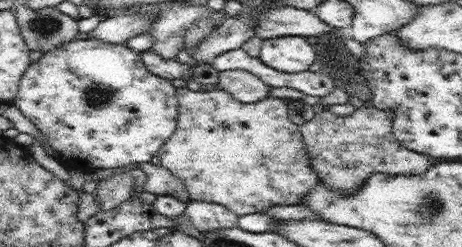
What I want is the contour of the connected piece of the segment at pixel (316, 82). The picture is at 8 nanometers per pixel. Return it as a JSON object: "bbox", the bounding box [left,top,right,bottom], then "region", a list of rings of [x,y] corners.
{"bbox":[210,48,336,96],"region":[[[236,48],[236,50],[230,50],[230,52],[224,52],[220,56],[216,56],[212,62],[210,62],[218,72],[224,72],[224,70],[246,70],[246,72],[252,72],[256,74],[264,84],[272,86],[272,88],[294,88],[298,92],[304,92],[308,96],[326,96],[330,94],[336,86],[334,86],[334,80],[326,74],[326,72],[296,72],[296,74],[288,74],[288,72],[278,72],[266,64],[262,64],[260,58],[252,58],[248,56],[242,48]]]}

